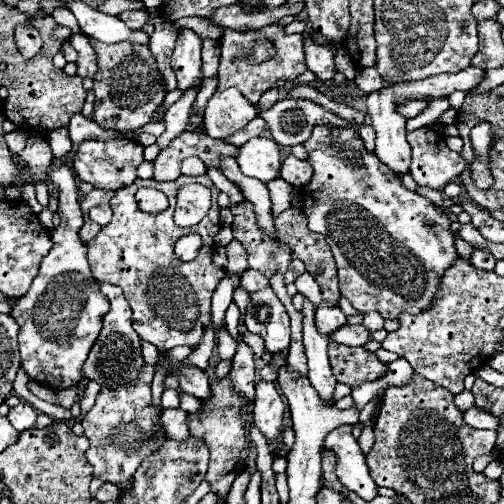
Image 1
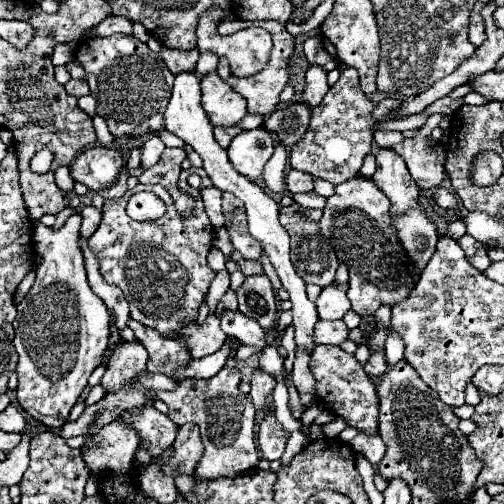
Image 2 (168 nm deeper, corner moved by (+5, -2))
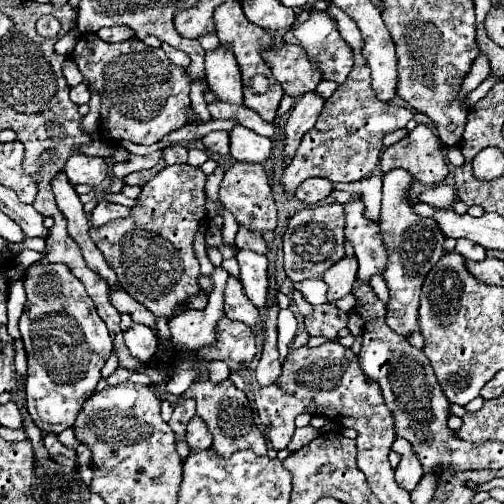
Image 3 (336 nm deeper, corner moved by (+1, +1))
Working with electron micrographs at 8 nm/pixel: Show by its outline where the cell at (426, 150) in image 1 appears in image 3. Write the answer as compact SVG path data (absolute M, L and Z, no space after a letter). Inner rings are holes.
M417 125L405 139L387 147L379 161L381 173L405 169L423 185L439 185L449 175L441 143L431 127Z

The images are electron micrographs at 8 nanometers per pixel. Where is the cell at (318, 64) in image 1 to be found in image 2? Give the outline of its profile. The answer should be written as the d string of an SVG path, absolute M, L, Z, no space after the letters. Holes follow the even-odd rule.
M309 64L307 76L305 76L305 90L303 90L303 102L307 106L317 106L323 96L327 94L329 84L327 84L327 72L319 64Z

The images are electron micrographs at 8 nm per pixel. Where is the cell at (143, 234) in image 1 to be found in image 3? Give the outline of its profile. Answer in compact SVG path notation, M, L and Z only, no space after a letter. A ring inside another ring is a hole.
M169 165L159 171L151 183L143 185L139 195L139 205L133 207L131 217L115 219L105 223L103 227L95 227L89 231L93 243L107 259L109 267L113 267L119 285L141 305L145 305L153 315L171 317L179 311L179 303L183 303L191 293L199 293L197 277L199 277L199 261L193 251L193 237L201 225L207 221L205 211L205 181L207 175L199 167L191 165Z

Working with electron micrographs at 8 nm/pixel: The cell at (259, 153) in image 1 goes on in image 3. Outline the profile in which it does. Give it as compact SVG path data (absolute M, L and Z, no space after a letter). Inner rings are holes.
M235 125L229 131L229 147L235 161L261 163L271 155L271 139L261 137L243 125Z

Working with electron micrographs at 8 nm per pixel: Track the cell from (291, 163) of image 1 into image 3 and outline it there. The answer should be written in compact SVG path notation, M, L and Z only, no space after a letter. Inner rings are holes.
M311 177L307 181L303 181L303 185L299 185L295 197L307 205L317 205L319 201L323 201L325 197L331 195L333 191L333 183L329 179L319 179L319 177Z

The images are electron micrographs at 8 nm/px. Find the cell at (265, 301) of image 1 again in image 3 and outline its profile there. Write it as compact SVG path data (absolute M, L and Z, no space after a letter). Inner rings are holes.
M239 249L235 255L239 267L241 267L241 281L245 287L247 297L251 297L251 301L255 303L255 307L263 307L265 305L265 297L267 297L267 257L253 253L249 249Z

